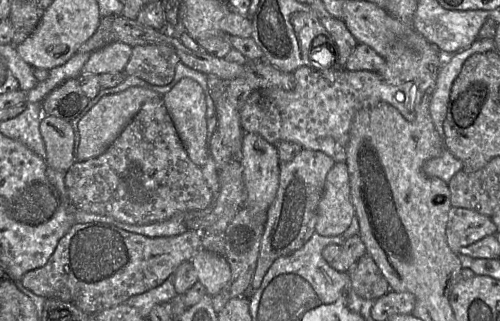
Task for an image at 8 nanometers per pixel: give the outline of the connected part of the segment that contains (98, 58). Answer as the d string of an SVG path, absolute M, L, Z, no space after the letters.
M114 41L91 52L90 57L84 64L81 73L103 74L124 72L131 53L132 47L130 45Z

